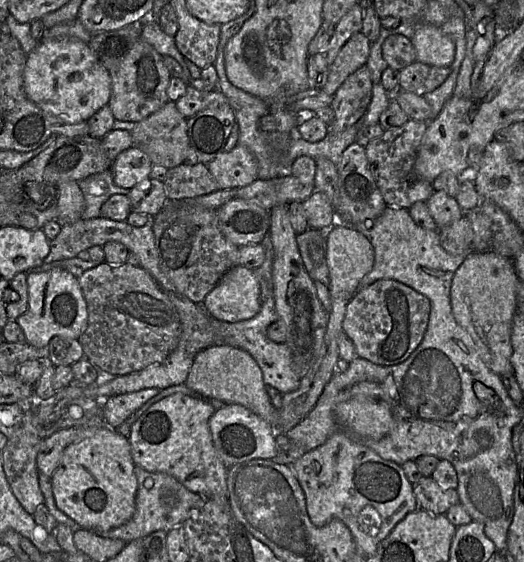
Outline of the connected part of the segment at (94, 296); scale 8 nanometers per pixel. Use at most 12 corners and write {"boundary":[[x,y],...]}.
{"boundary":[[102,262],[77,277],[78,341],[100,373],[165,360],[179,314],[141,267]]}

